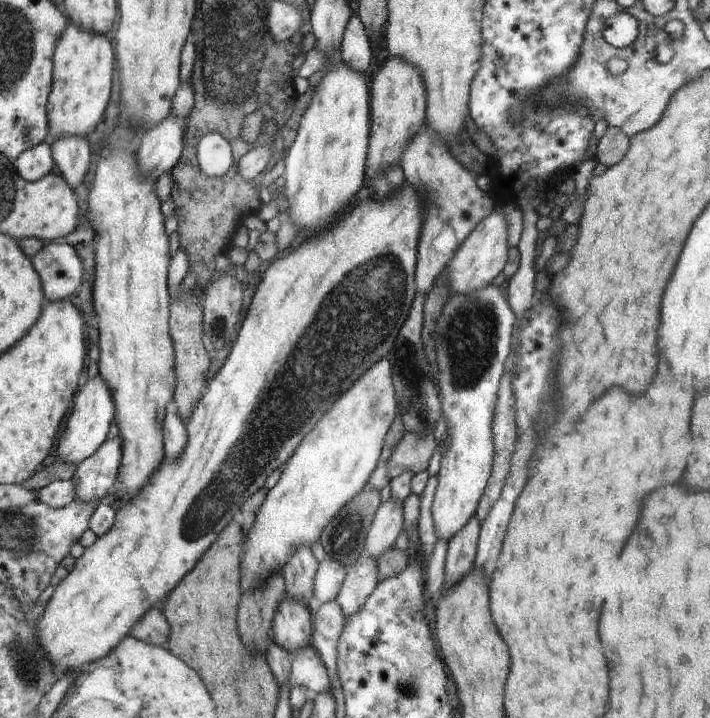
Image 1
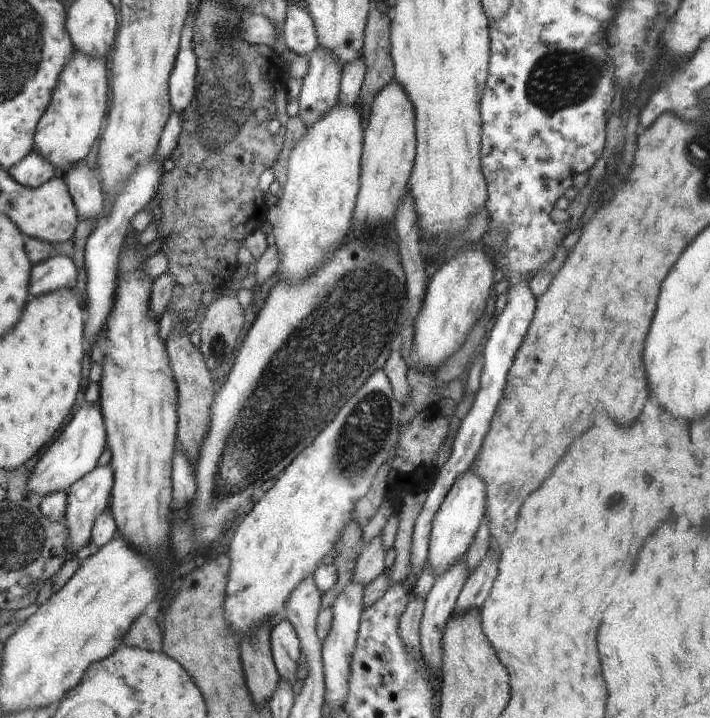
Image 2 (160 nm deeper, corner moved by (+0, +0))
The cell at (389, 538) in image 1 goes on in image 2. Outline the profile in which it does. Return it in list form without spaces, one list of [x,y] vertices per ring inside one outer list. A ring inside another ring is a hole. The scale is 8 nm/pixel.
[[[380,534],[370,544],[366,545],[364,550],[358,555],[351,582],[365,587],[375,578],[378,578],[378,576],[386,572],[389,563],[390,557],[382,547]]]

